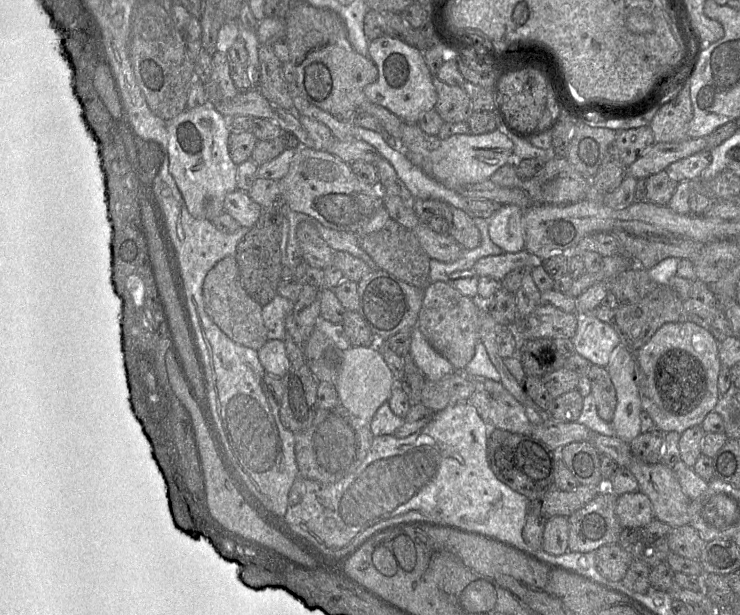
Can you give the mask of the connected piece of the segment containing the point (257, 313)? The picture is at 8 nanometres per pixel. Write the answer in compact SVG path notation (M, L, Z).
M234 256L218 261L207 273L203 282L205 310L214 323L234 342L259 350L268 340L262 317L262 307L244 290Z

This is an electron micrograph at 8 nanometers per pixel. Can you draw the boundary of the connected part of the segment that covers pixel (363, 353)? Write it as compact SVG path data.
M377 345L349 347L342 353L342 364L336 390L338 404L352 415L369 424L378 408L387 403L394 386L394 376L382 357Z

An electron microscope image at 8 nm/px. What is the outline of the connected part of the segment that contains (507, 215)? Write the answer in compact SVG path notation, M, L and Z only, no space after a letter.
M505 204L488 219L490 239L504 253L516 253L525 248L522 210L516 205Z

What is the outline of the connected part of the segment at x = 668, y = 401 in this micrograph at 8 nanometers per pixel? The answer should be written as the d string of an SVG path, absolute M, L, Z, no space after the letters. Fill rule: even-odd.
M671 348L657 360L654 372L655 388L664 409L672 414L688 414L695 409L707 390L707 377L701 362L688 351Z

